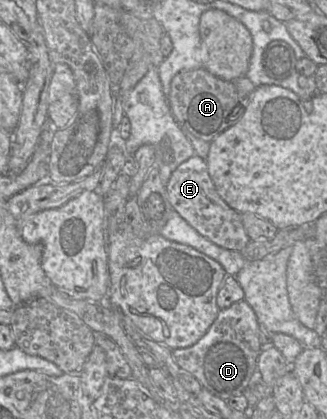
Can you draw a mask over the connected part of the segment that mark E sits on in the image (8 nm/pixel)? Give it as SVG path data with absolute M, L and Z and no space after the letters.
M198 155L181 163L173 171L166 184L166 192L173 209L199 234L214 244L241 252L250 242L241 222L241 214L220 197L209 175L206 161Z

